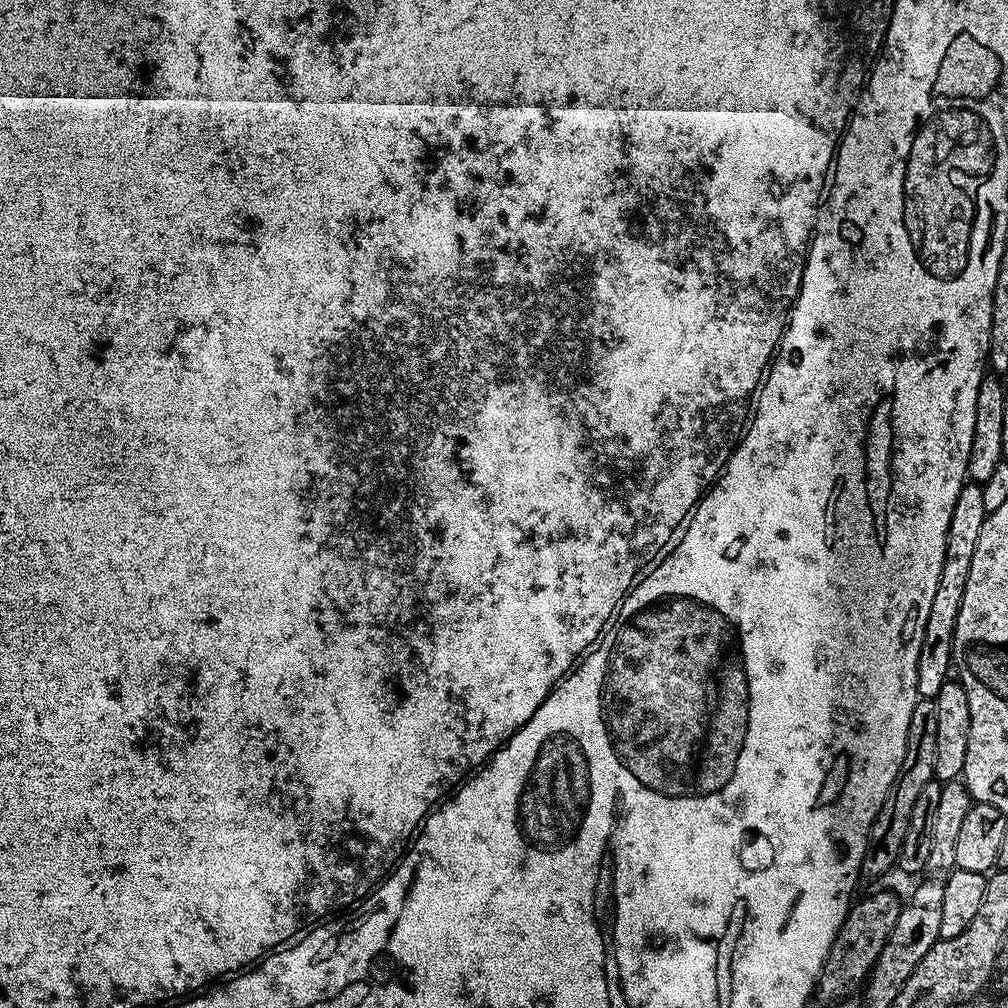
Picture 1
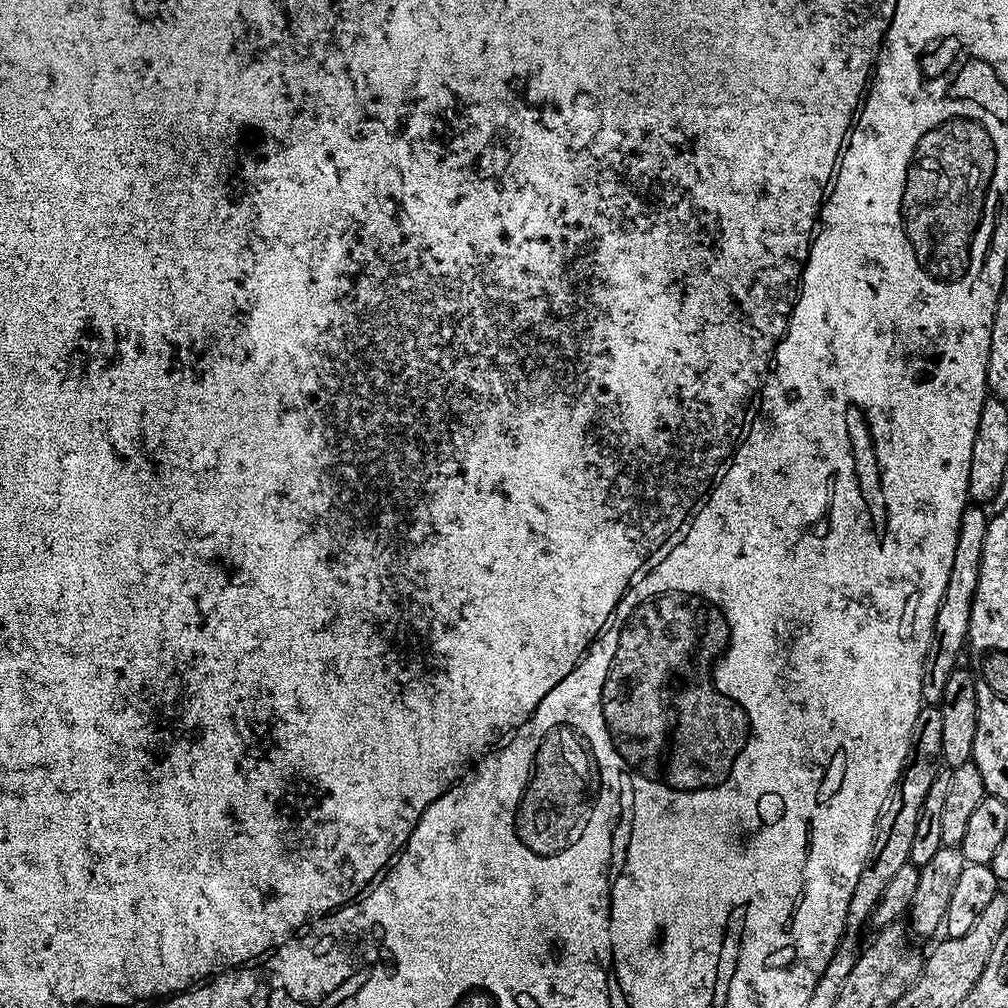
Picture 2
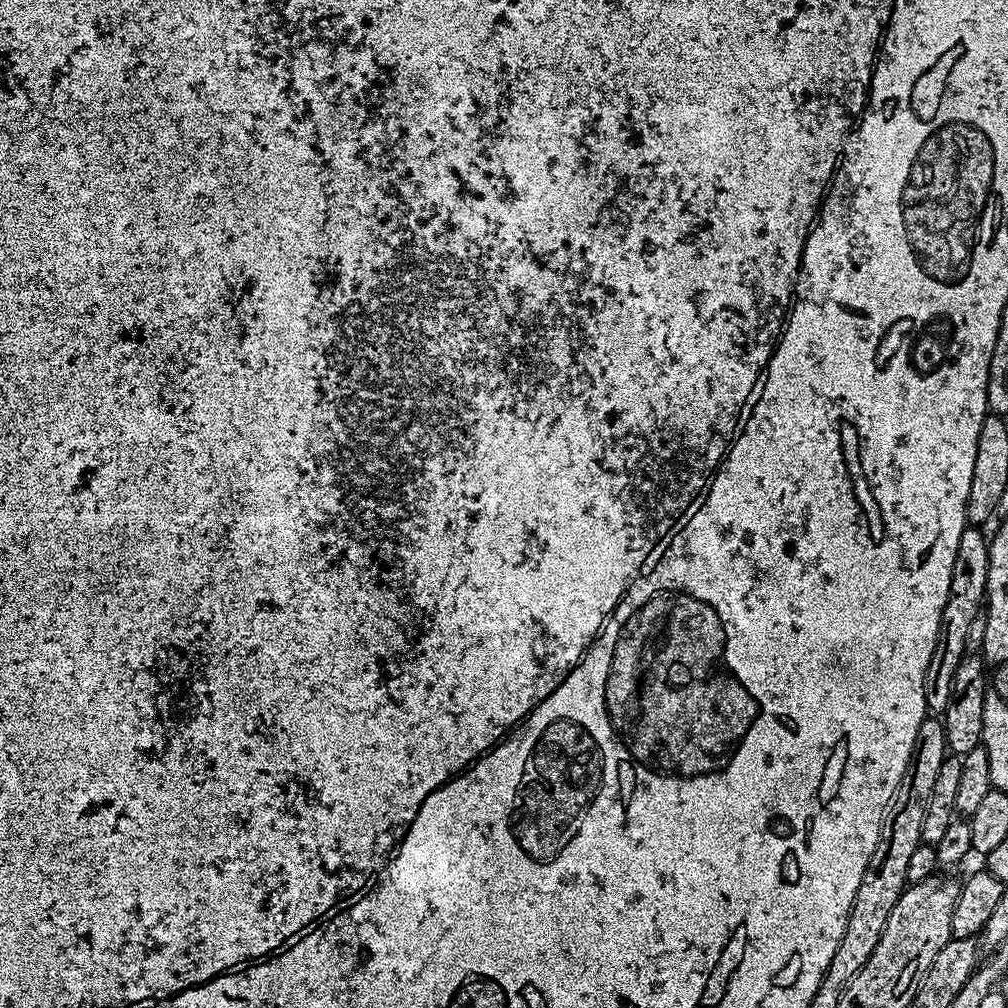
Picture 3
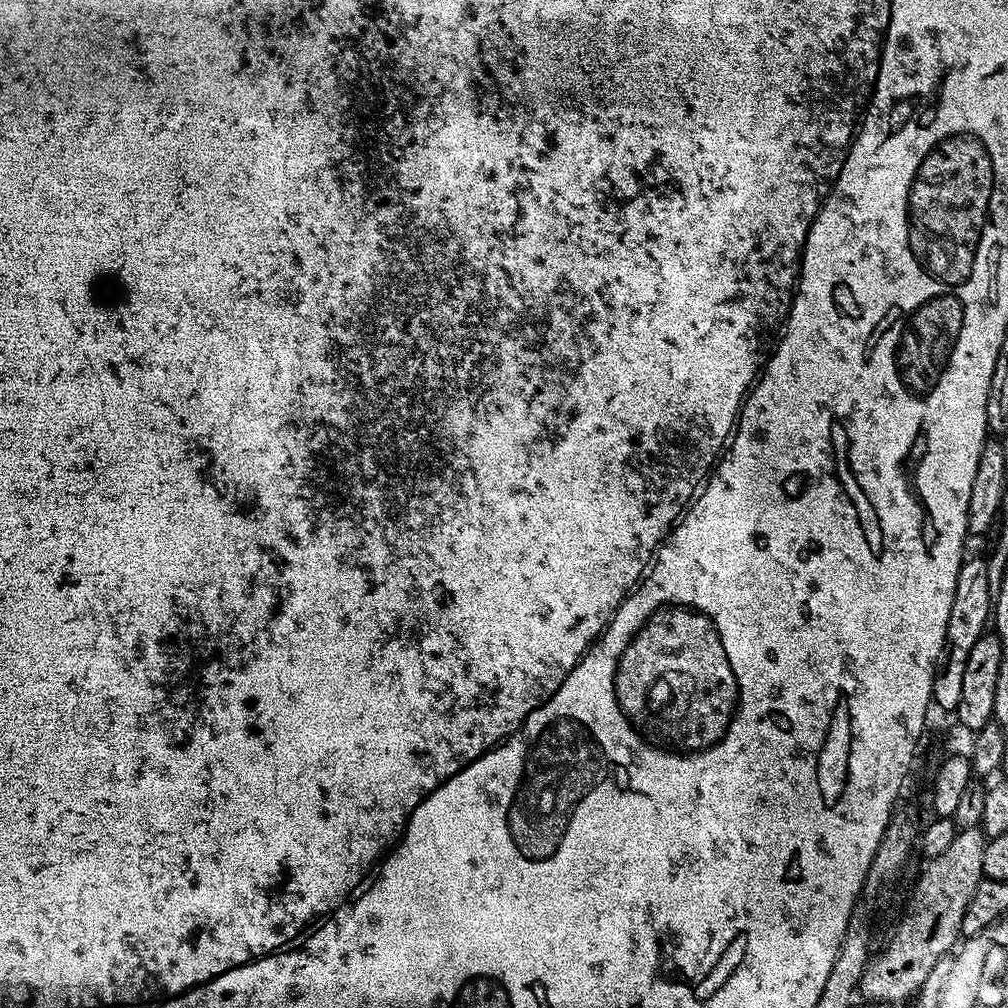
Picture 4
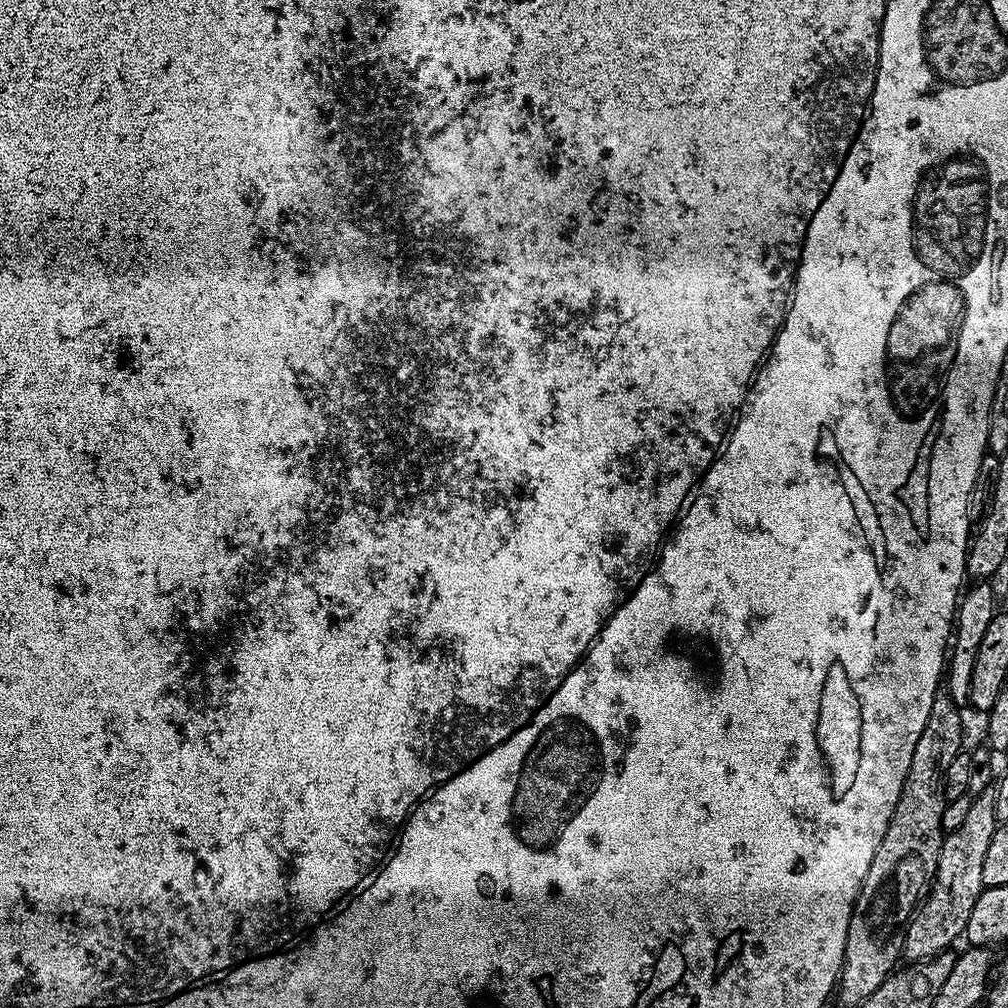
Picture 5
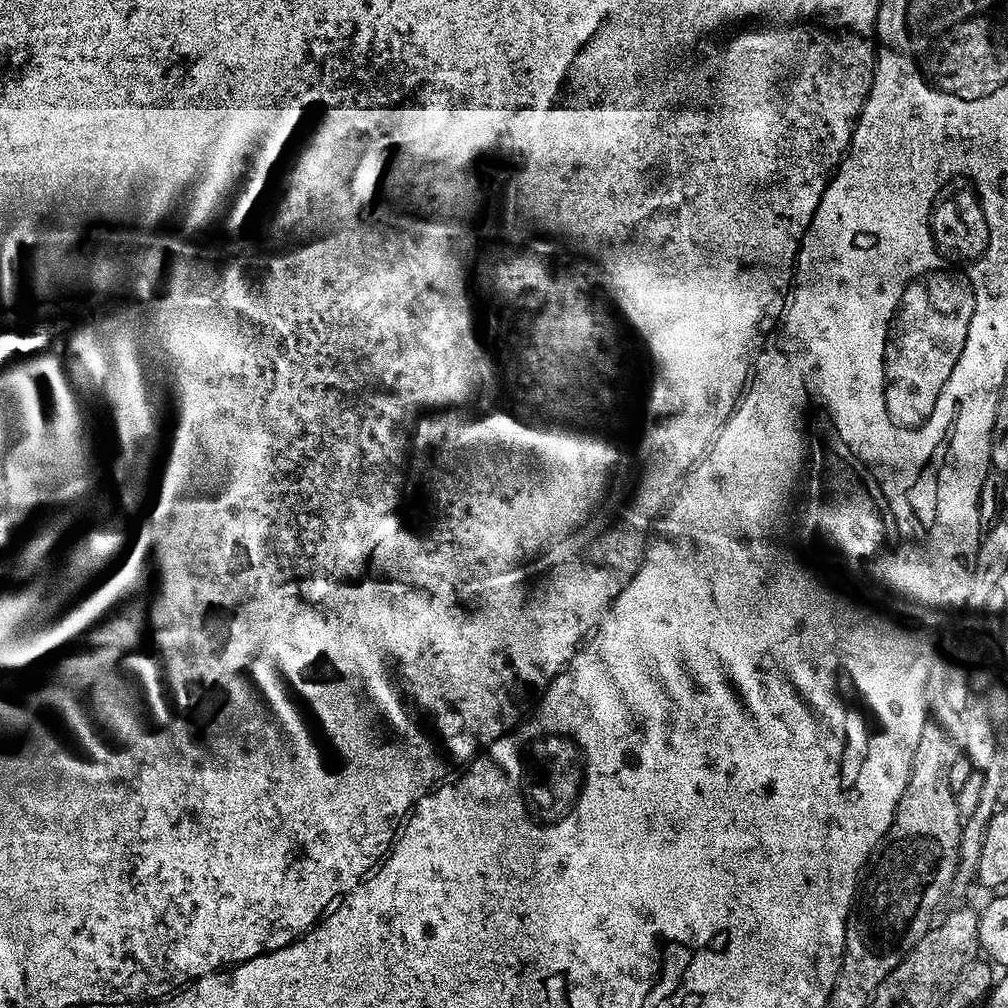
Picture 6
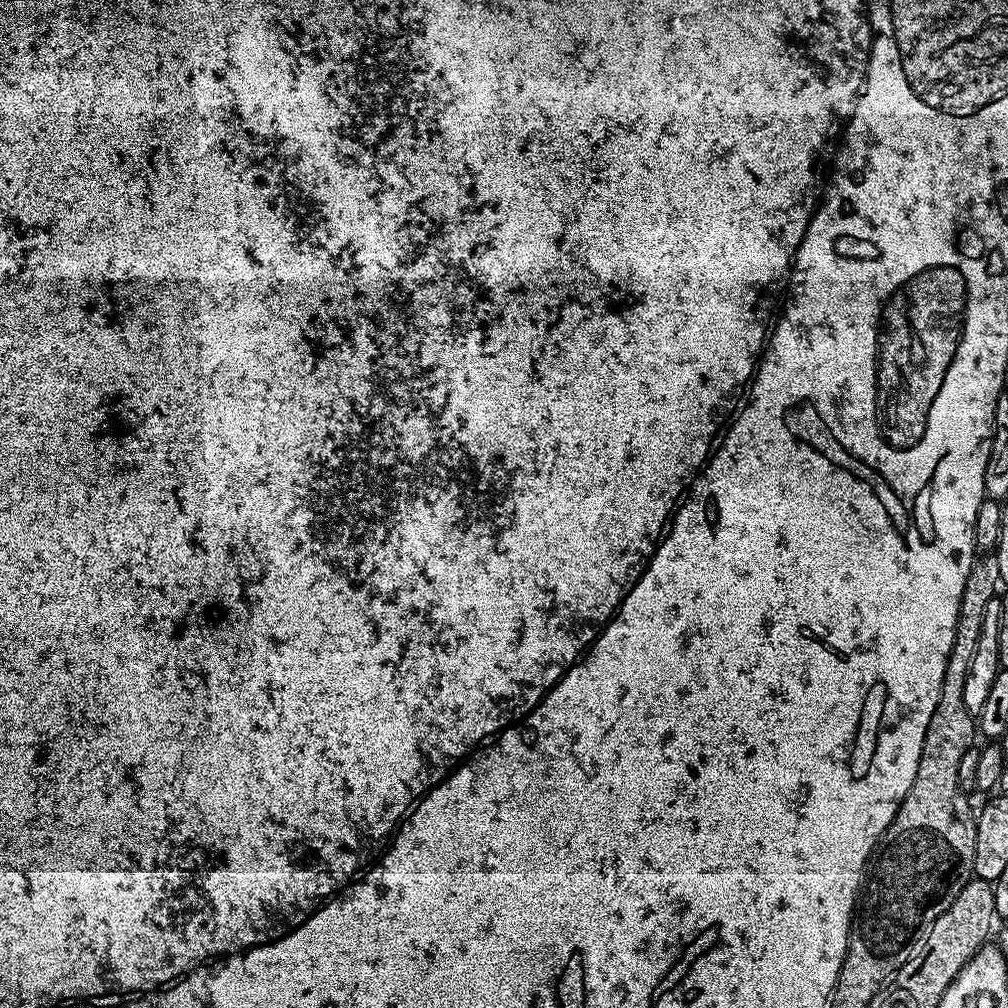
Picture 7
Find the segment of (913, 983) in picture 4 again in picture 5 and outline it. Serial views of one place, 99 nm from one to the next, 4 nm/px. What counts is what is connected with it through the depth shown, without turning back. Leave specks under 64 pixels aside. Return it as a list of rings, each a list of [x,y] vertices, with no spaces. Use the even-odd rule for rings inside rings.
[[[988,787],[982,793],[972,797],[972,805],[962,821],[958,830],[947,833],[944,845],[938,858],[936,877],[923,897],[922,903],[917,907],[913,917],[908,922],[908,929],[904,935],[903,959],[908,962],[923,962],[947,952],[956,939],[961,939],[966,930],[966,922],[970,922],[970,910],[974,910],[974,902],[978,902],[978,894],[985,888],[982,882],[982,865],[986,862],[986,850],[990,850],[990,838],[994,838],[998,821],[994,814],[994,787]]]

